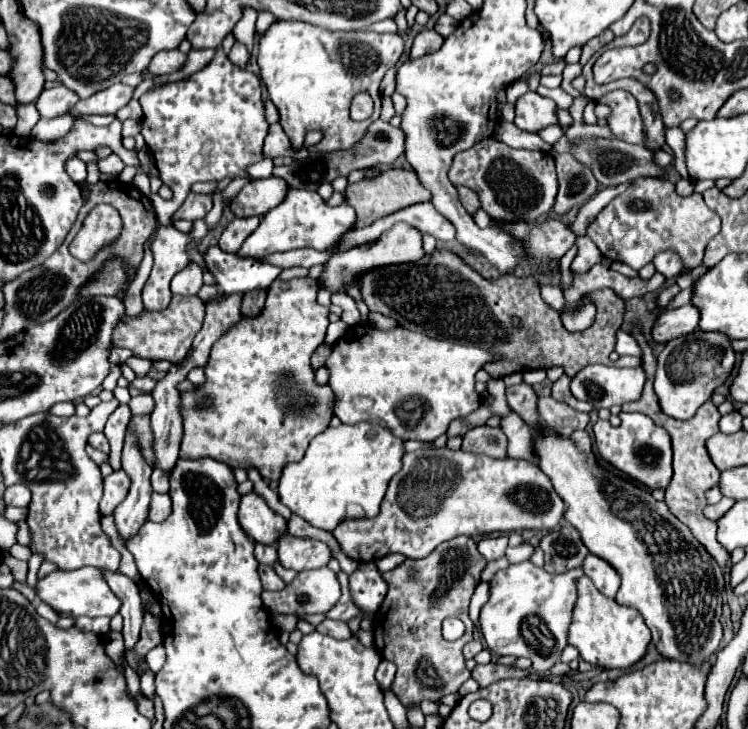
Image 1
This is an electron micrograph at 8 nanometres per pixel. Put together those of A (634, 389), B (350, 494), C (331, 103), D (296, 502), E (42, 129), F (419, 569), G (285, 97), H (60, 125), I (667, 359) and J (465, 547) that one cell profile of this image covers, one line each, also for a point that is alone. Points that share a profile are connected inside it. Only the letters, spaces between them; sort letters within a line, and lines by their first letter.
A
B D
C G
E H
F J
I

